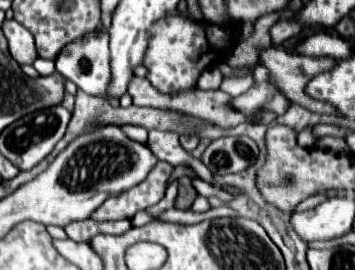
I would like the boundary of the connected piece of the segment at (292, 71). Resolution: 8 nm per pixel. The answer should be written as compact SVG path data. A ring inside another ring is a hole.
M269 46L269 48L261 48L261 50L259 50L259 62L269 70L269 82L271 82L277 90L281 90L291 102L301 104L303 108L307 108L307 110L311 110L311 112L339 116L339 114L335 114L335 110L333 110L329 104L325 104L325 102L317 102L317 100L311 100L311 98L307 98L305 92L303 92L303 88L305 88L305 84L309 82L309 78L313 78L315 74L319 74L319 72L323 72L323 70L329 70L329 68L335 64L333 58L307 58L307 56L293 56L293 54L285 52L283 48L273 48L273 46Z

